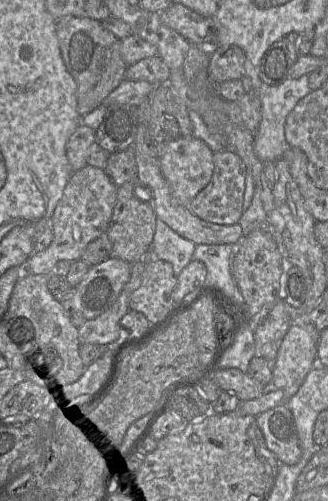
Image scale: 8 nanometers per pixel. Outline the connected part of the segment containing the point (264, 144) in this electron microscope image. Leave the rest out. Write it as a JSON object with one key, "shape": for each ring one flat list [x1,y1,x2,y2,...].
{"shape":[[305,74,298,79,288,78,279,85,263,85,258,91,262,104,262,120,255,132,254,151,261,162,275,162,282,158,288,147,285,138,285,122,288,114,295,105,310,93,309,75]]}

